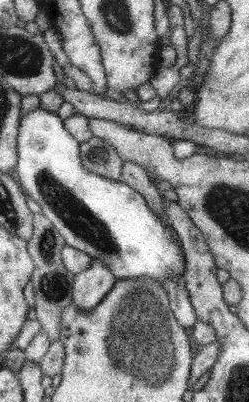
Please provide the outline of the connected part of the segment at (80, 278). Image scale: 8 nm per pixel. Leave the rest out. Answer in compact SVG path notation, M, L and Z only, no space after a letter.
M93 258L88 269L74 274L72 303L80 312L93 309L111 291L116 277L102 260Z

